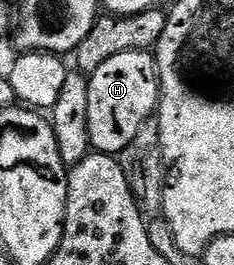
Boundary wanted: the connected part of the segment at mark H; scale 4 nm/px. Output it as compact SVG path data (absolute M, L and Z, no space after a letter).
M129 51L116 53L116 57L108 57L89 77L88 85L88 137L91 148L103 155L121 156L128 141L139 138L143 134L142 126L151 122L158 109L158 60L150 51Z

